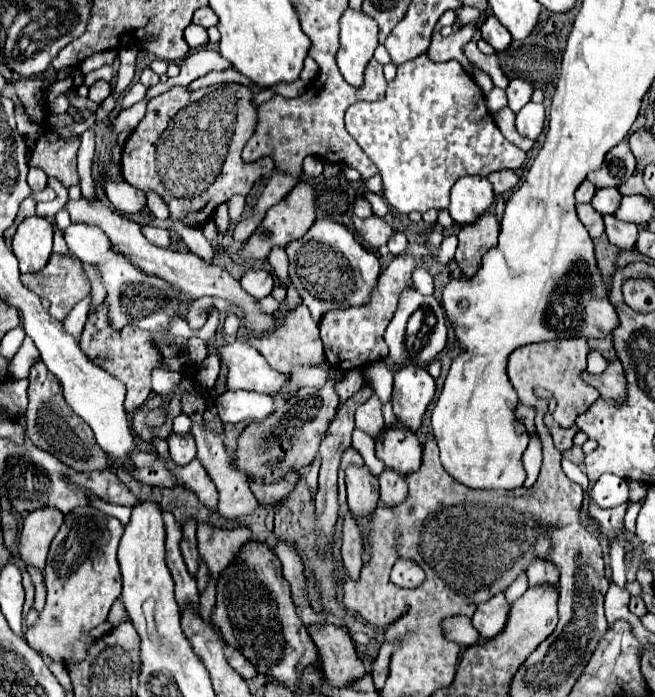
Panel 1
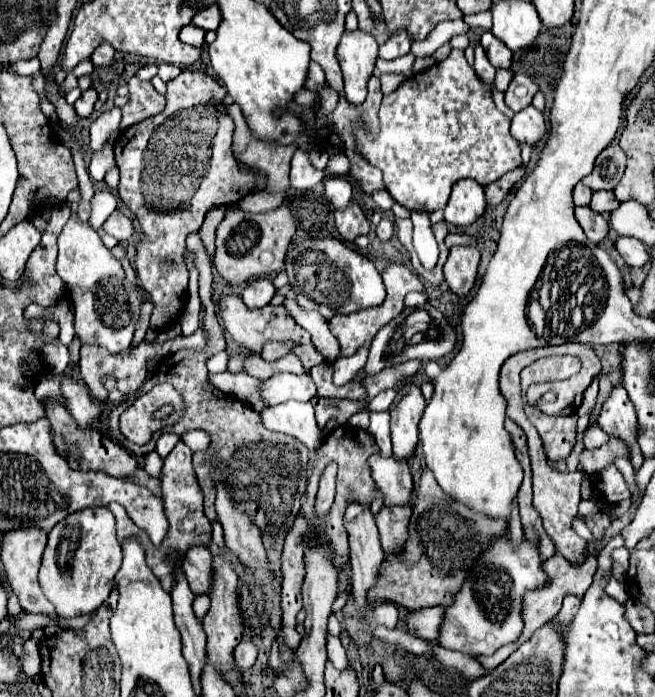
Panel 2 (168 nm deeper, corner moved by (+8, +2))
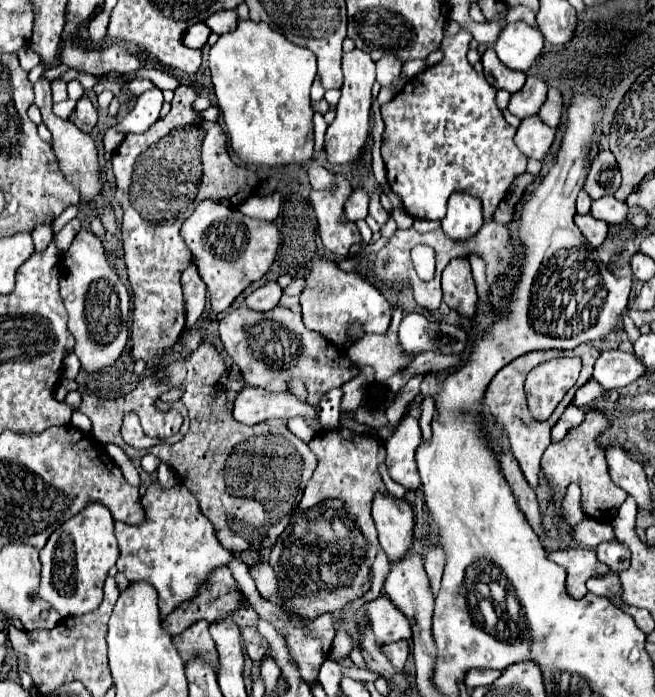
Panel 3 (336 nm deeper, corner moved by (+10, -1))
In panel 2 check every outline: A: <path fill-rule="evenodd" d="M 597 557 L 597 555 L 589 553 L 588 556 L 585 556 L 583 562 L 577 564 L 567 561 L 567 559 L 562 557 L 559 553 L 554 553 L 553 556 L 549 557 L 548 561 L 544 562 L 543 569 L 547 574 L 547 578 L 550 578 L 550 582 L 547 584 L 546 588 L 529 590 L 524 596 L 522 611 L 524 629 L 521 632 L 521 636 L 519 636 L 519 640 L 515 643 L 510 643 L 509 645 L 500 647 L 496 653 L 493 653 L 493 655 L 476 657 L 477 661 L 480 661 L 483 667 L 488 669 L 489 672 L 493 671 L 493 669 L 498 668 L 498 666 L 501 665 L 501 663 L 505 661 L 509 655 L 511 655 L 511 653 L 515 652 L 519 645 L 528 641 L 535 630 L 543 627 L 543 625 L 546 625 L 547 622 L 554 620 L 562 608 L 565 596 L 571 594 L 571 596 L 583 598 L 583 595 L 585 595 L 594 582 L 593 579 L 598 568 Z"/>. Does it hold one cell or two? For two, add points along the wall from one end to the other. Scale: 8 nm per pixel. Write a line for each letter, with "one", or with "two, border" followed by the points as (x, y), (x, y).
A: one

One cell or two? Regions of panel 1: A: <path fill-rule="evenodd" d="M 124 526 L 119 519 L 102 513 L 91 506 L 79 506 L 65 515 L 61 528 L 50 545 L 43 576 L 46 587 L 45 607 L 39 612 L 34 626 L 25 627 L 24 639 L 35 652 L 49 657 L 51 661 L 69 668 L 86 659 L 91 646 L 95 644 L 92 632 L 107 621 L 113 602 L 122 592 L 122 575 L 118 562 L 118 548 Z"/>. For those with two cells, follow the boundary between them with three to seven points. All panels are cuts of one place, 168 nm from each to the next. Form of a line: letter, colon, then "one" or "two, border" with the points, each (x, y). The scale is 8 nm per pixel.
A: one

